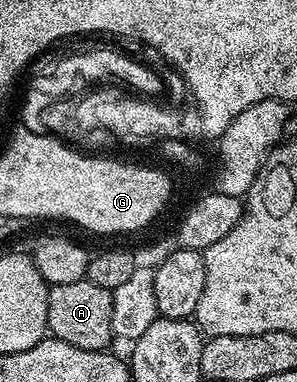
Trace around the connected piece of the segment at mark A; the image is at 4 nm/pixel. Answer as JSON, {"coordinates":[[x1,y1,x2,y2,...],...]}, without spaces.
{"coordinates":[[89,279,50,285,47,294,47,327,50,335,81,350,104,351,113,340,112,289,97,286]]}

